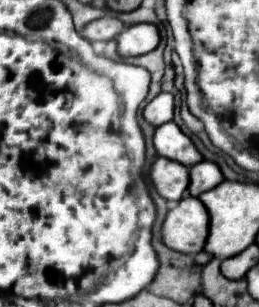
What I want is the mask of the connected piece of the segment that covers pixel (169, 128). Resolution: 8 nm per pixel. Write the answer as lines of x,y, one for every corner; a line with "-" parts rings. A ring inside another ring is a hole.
166,122
156,128
154,148
158,156
176,160
188,168
202,160
202,154
196,150
194,142
174,122

